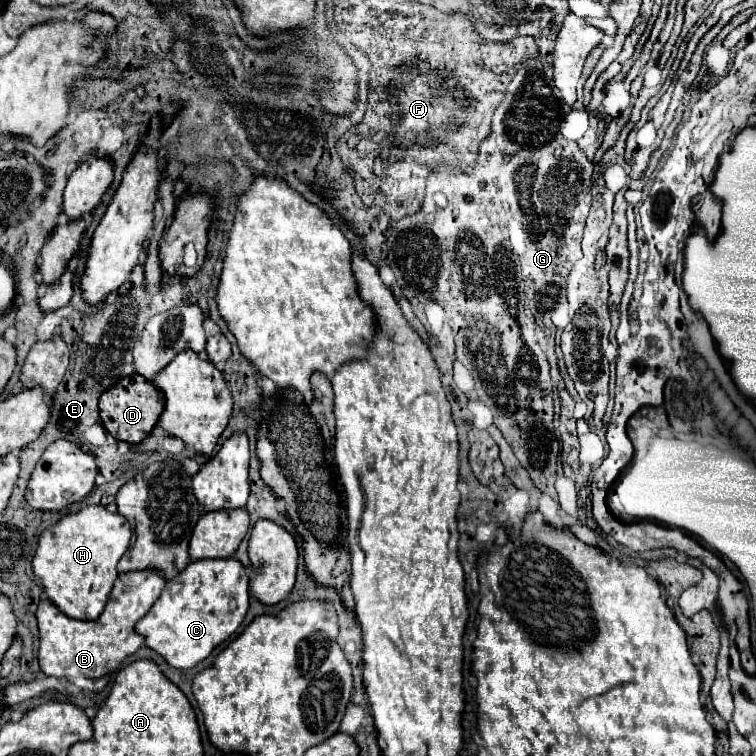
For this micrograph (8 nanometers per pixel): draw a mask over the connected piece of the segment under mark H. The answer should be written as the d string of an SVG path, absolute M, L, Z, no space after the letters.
M84 506L76 514L66 514L48 528L38 542L32 570L42 578L48 598L70 618L96 620L108 602L114 580L118 578L118 562L130 546L130 522L110 512L106 506Z

